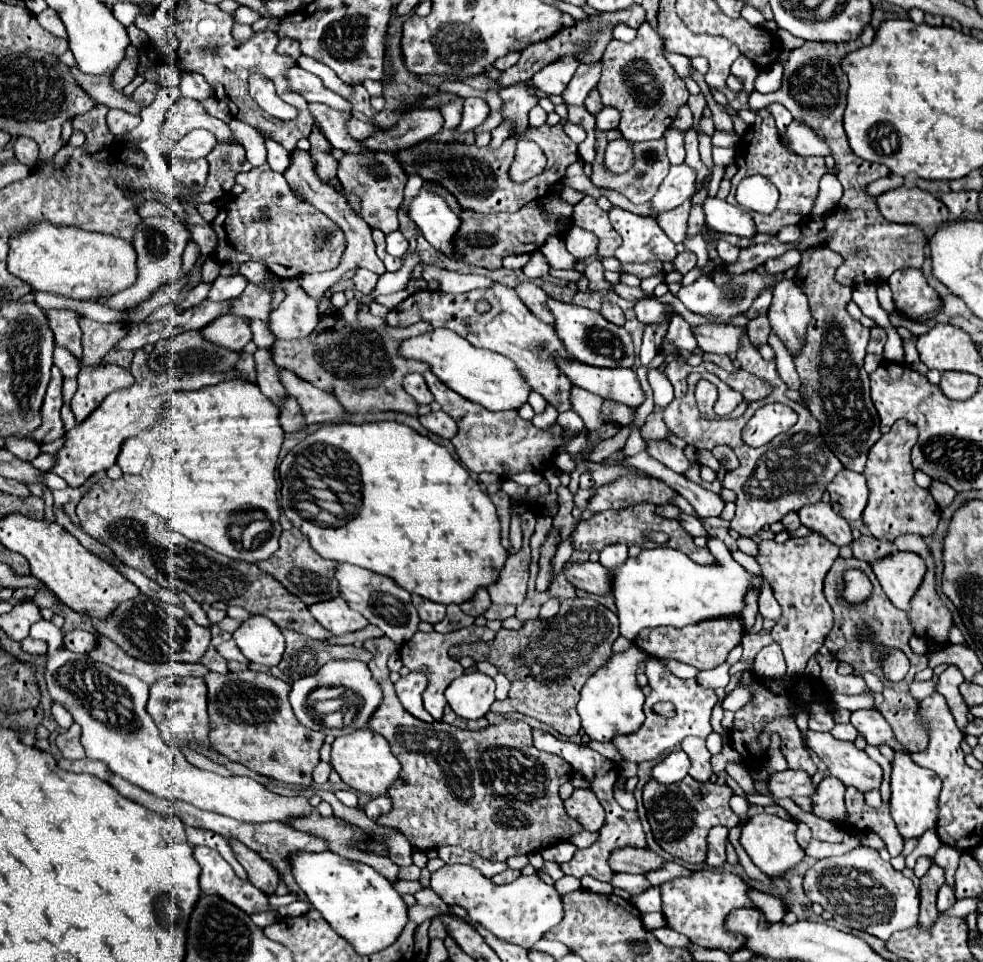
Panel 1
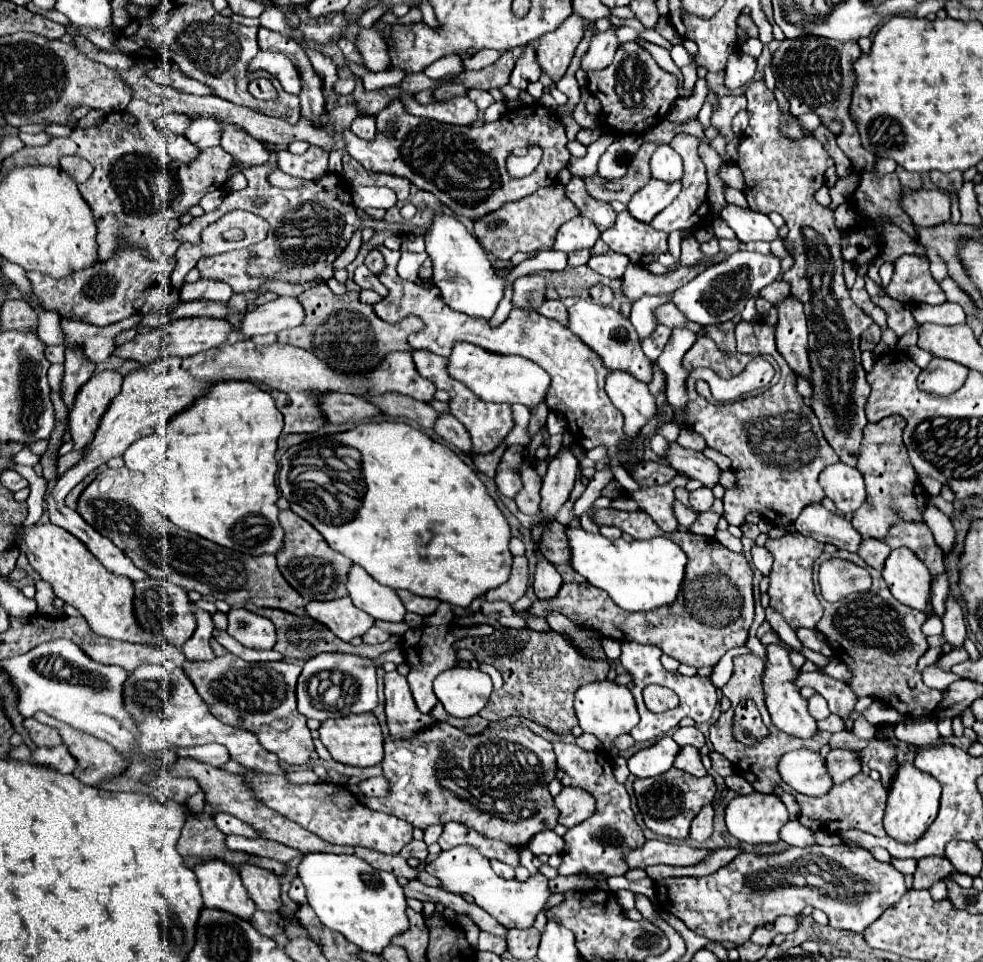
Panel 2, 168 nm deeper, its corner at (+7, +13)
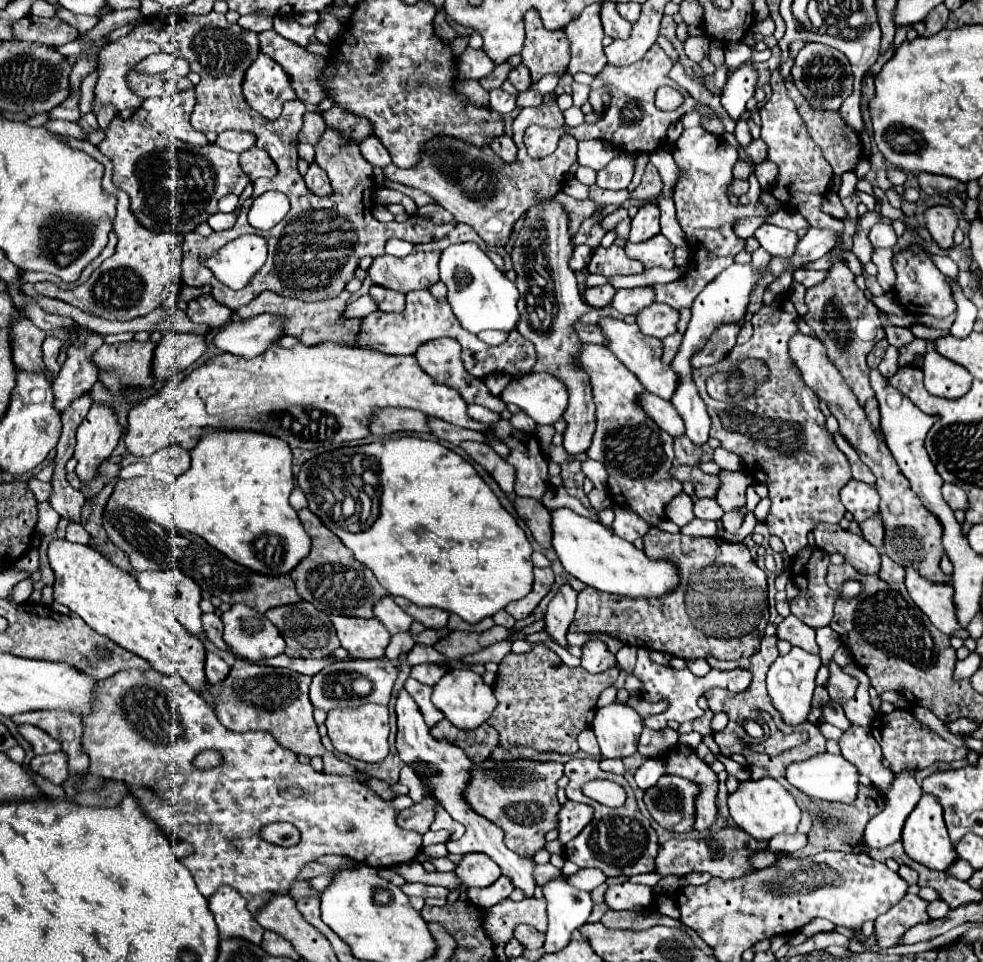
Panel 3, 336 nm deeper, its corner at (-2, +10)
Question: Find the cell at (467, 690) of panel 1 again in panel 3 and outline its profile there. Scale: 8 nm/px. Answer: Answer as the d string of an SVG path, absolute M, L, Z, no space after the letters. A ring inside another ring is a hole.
M448 670L446 676L434 684L432 704L436 704L436 708L444 714L444 718L450 720L456 728L474 730L474 728L482 726L492 716L492 712L496 708L496 698L494 698L492 688L476 672Z

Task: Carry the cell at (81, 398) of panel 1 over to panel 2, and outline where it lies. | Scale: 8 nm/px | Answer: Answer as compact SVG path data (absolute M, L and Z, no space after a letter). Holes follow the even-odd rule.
M101 371L77 391L77 401L69 413L71 439L77 451L91 441L99 417L107 409L109 401L117 395L117 389L121 389L121 383L123 377L119 371Z

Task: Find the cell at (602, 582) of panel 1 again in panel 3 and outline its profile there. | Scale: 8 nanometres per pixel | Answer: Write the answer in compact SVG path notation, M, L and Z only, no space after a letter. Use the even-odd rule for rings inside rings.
M516 496L514 500L514 508L518 512L518 516L526 522L526 526L530 528L532 536L536 538L536 542L542 548L550 548L552 546L552 530L550 530L550 512L540 504L540 500L534 498L526 498L526 496Z

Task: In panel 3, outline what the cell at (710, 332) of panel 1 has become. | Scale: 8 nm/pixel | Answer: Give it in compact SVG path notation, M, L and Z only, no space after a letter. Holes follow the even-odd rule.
M650 304L636 314L636 324L640 326L642 334L654 338L666 338L676 332L678 324L678 310L666 304Z

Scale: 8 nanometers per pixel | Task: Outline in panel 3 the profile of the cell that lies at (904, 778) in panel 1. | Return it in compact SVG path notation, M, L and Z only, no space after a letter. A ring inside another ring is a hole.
M924 794L920 798L916 808L908 816L908 820L904 824L904 830L902 830L902 844L904 844L904 852L914 862L918 862L918 864L922 864L930 870L944 872L958 860L958 854L956 854L954 846L950 844L948 830L946 830L944 818L942 818L942 806L938 804L938 800L934 796L928 796L928 794Z

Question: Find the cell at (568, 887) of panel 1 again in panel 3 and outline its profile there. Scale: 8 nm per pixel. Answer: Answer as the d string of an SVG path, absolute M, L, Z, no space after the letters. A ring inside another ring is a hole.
M552 864L534 866L534 872L532 872L532 876L536 878L536 884L538 884L538 886L546 884L548 880L552 880L552 878L554 878L554 876L558 876L558 874L560 874L560 870L558 870L558 868L554 868Z

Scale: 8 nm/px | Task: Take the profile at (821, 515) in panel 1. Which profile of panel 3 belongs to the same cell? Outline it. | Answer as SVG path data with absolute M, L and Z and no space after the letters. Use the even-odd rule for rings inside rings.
M818 524L814 530L814 538L818 548L822 548L828 554L832 552L842 554L856 572L862 574L880 572L880 554L862 536L842 530L838 524Z

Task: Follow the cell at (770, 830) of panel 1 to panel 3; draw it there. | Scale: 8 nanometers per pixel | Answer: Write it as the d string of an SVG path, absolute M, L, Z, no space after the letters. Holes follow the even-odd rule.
M764 776L760 780L740 782L738 790L728 796L728 808L736 826L748 832L750 836L754 836L756 840L770 840L772 836L782 834L782 832L794 834L802 816L792 794L778 780L770 776Z

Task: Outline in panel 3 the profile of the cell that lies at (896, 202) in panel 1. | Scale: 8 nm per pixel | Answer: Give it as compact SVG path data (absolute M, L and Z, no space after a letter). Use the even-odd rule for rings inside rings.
M950 206L928 208L924 218L926 218L926 228L930 230L932 240L940 248L952 248L954 246L954 230L958 228L958 216L952 212L952 208Z

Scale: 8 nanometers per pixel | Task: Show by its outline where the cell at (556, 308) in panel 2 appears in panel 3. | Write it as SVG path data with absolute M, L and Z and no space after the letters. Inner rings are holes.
M578 322L576 324L576 332L578 332L578 336L580 336L580 340L584 342L584 344L602 344L602 346L606 346L606 336L602 336L602 328L598 328L598 326L588 326L588 324L582 324L582 322Z

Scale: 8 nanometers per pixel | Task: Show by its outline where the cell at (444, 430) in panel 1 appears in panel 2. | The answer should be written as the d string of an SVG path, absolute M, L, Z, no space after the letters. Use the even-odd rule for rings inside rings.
M441 411L439 413L439 417L437 417L437 421L435 421L435 433L439 435L439 437L443 437L445 441L449 441L449 443L453 443L453 445L457 445L463 453L471 453L471 439L469 439L469 433L467 433L467 429L457 421L457 417L455 415L451 415L451 413L447 413L447 411Z

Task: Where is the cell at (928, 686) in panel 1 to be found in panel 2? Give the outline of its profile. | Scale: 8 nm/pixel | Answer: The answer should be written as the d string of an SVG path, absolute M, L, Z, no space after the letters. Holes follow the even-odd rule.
M929 648L927 652L919 659L917 664L918 671L922 671L925 667L933 664L939 657L942 655L942 649L938 648Z

